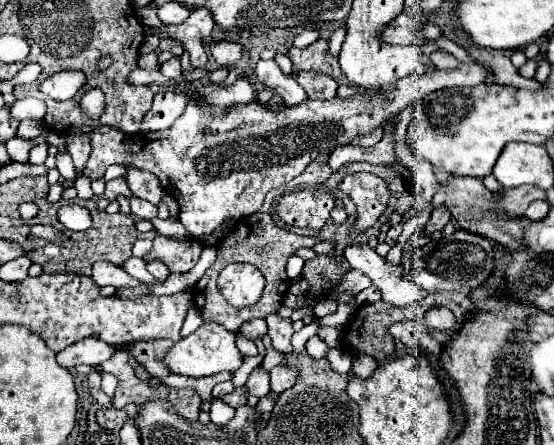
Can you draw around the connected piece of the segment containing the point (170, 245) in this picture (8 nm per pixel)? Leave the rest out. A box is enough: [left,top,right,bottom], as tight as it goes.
[145,235,203,273]

